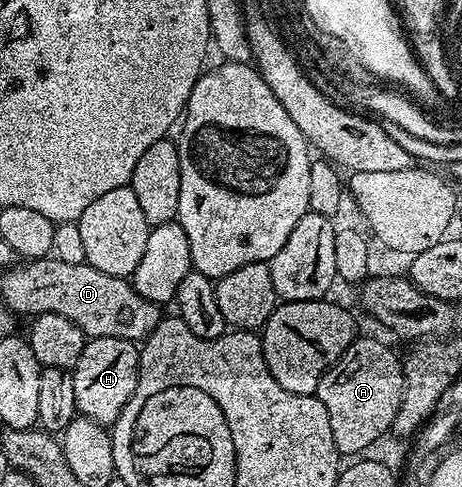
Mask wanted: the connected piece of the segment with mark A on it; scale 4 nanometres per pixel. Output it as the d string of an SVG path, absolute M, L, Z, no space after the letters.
M358 336L354 339L347 347L347 351L343 351L343 355L338 359L337 362L329 368L324 375L319 379L317 384L317 396L323 403L323 407L327 407L327 419L331 419L331 439L335 439L335 447L337 448L338 454L345 455L345 453L357 453L353 455L361 455L364 449L369 449L377 440L380 439L384 433L388 434L393 428L393 420L395 419L395 411L399 411L399 403L403 399L403 387L405 386L405 370L403 368L403 361L400 356L396 357L393 354L394 350L390 346L384 345L383 343L375 343L375 339L367 339L363 336Z

